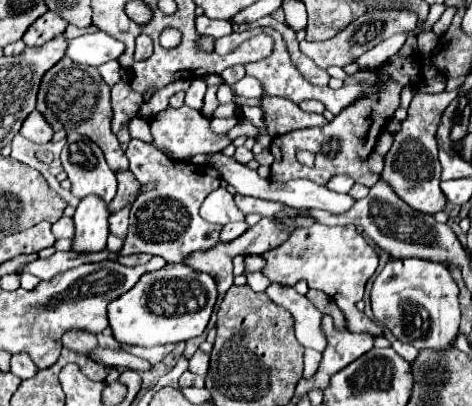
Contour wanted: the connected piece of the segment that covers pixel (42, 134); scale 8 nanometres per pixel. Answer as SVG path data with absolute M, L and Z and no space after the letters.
M37 111L27 115L19 133L33 143L49 143L53 137L53 129L49 127L49 123L45 123L41 113L37 113Z

